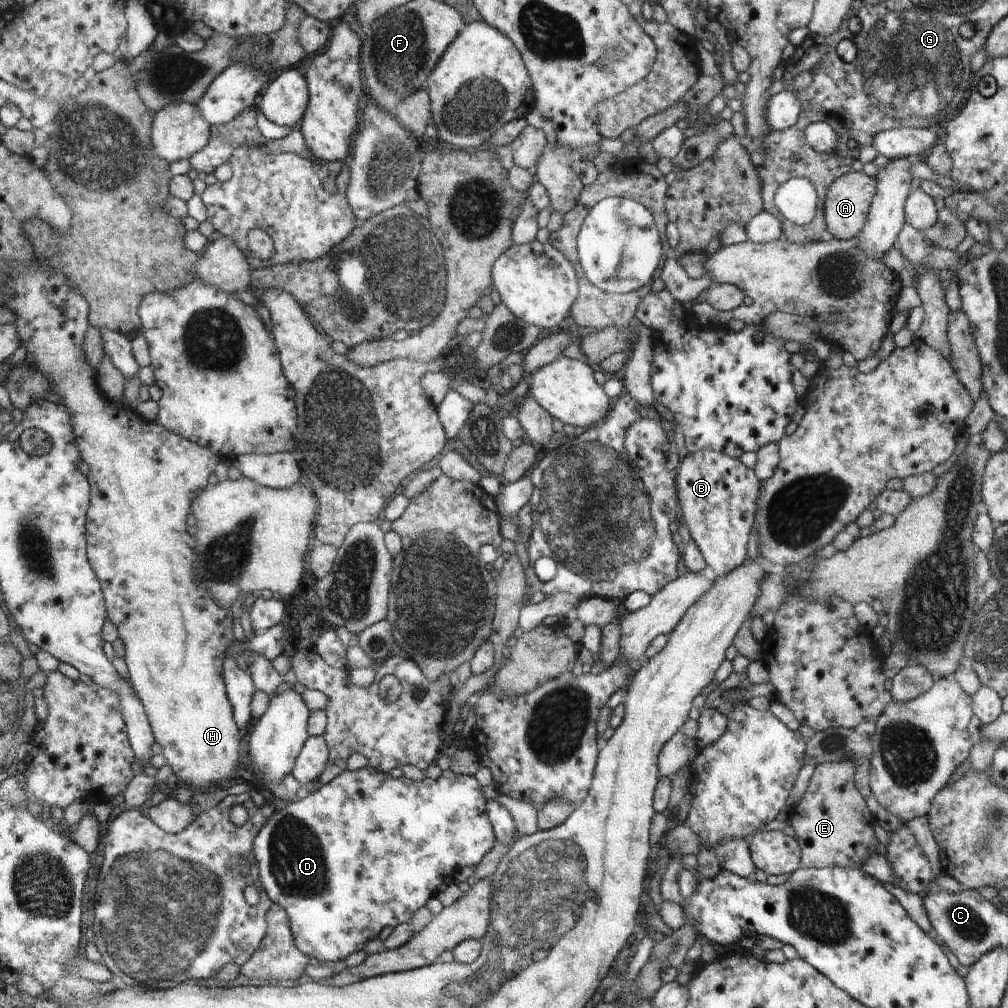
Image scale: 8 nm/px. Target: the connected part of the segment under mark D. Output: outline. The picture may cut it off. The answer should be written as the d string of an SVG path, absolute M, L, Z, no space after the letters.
M370 765L355 771L346 768L328 784L310 789L301 797L282 806L253 840L253 853L265 893L272 902L279 904L286 911L295 945L300 952L309 958L316 958L318 962L336 962L350 956L352 952L362 950L364 942L379 936L382 928L392 926L393 929L402 923L410 923L413 915L427 903L428 898L436 894L432 890L436 890L440 884L448 885L454 882L456 872L464 866L481 864L497 839L497 836L494 836L495 832L492 832L493 826L490 826L488 817L486 798L482 796L482 788L474 775L456 774L447 769L442 771L442 775L437 779L425 777L423 780L415 781L405 776L394 778L389 773L380 772Z

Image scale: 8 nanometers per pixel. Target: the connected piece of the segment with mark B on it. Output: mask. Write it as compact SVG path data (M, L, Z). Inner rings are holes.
M714 449L688 453L678 467L677 487L682 509L681 522L688 526L691 540L697 544L706 564L718 577L727 575L746 560L748 534L754 524L754 514L757 514L756 500L760 500L761 496L761 484L758 484L756 475L752 470L748 470L740 459L725 452L714 452Z

